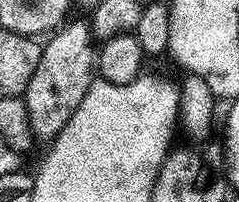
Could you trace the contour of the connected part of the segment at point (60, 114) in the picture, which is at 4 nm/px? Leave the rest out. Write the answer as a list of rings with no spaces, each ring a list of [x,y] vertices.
[[[72,21],[62,24],[44,42],[39,67],[35,67],[35,75],[31,75],[23,94],[31,131],[38,142],[52,142],[63,131],[95,80],[95,38],[90,22]]]

